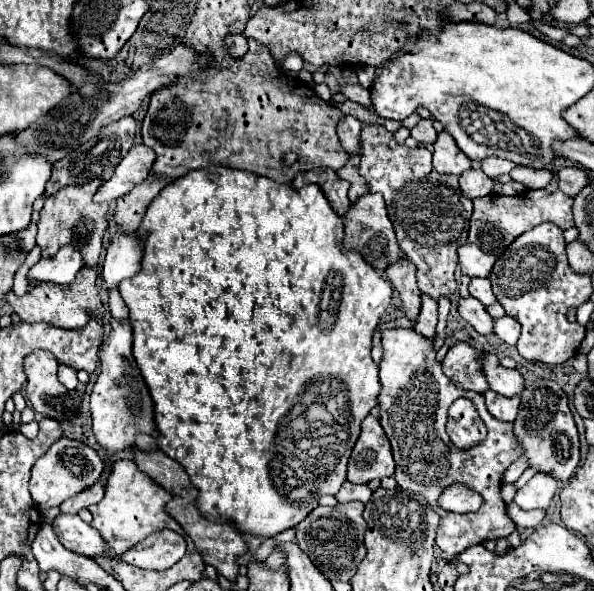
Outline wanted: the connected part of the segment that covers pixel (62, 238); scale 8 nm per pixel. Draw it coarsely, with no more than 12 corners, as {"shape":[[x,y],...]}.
{"shape":[[100,181],[68,185],[46,199],[36,243],[52,257],[72,243],[98,265],[108,205]]}

